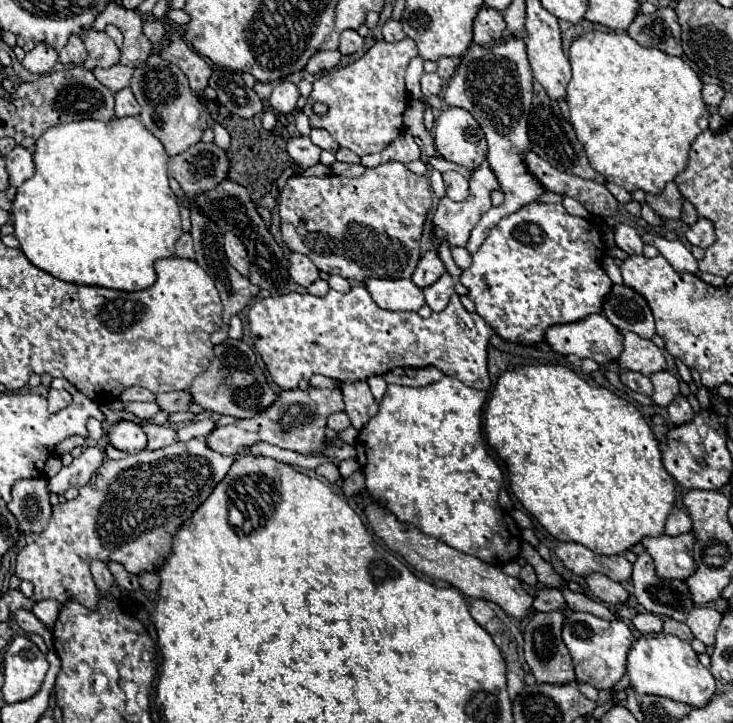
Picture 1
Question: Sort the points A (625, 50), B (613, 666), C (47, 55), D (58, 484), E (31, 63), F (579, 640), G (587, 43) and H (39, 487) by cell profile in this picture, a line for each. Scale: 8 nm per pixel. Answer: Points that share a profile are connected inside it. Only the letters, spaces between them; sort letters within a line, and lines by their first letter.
A G
B F
C E
D
H

